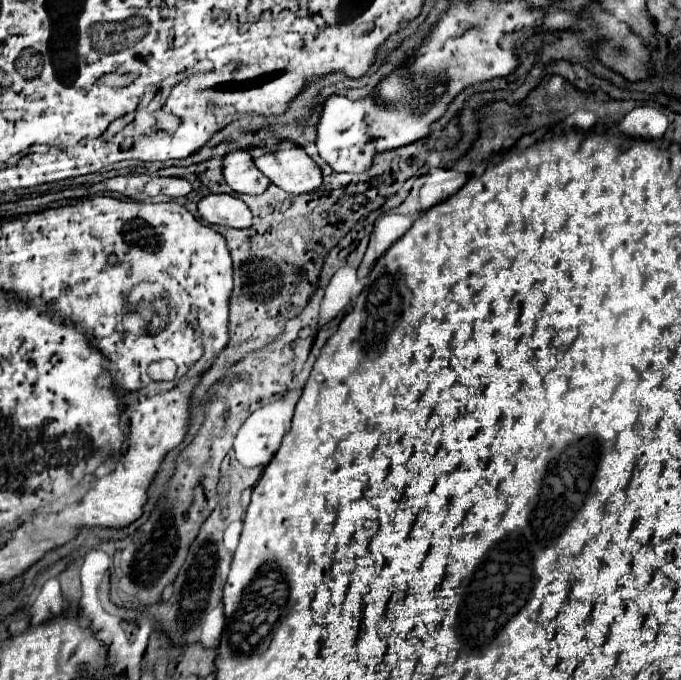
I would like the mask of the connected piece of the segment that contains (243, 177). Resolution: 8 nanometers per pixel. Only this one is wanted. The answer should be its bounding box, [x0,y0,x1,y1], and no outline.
[224,150,270,194]

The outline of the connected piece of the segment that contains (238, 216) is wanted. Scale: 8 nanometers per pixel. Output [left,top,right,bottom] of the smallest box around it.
[198,194,252,228]

